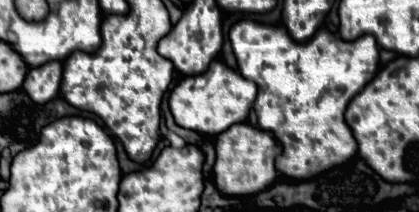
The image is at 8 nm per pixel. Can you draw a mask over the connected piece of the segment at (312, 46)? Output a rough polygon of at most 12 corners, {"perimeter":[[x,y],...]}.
{"perimeter":[[242,20],[238,70],[258,86],[276,168],[308,180],[356,154],[348,102],[378,44]]}

